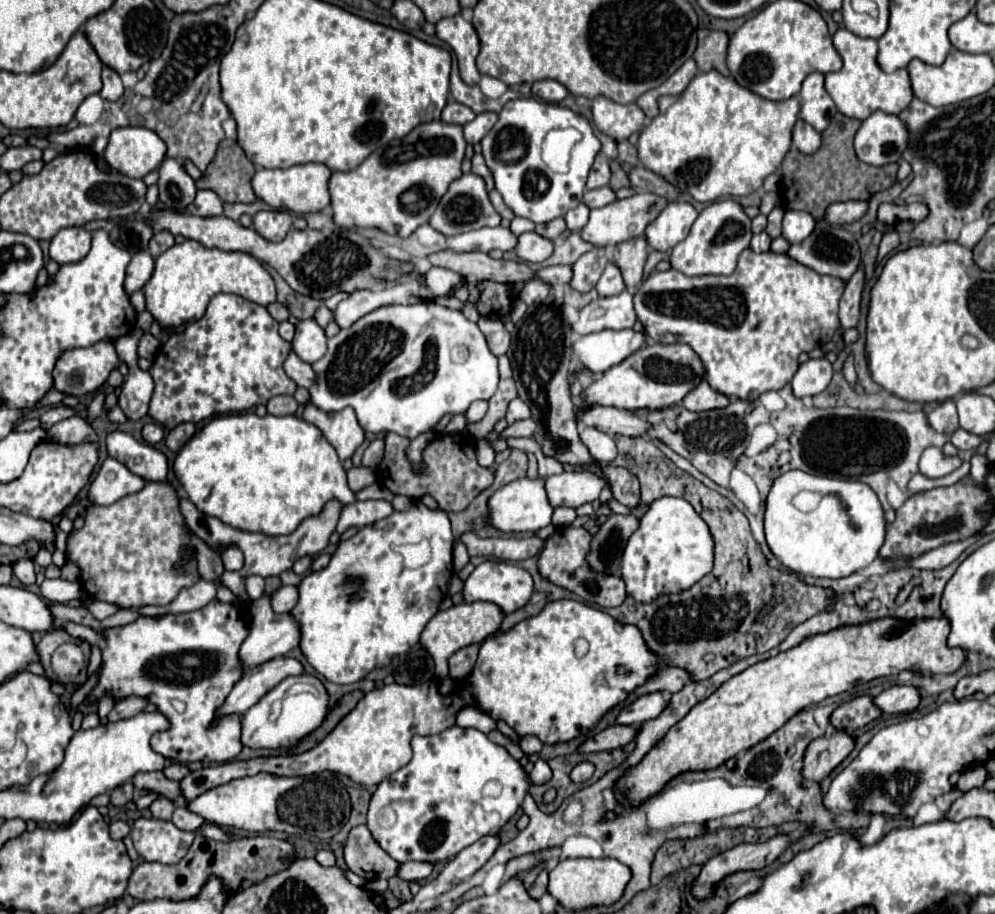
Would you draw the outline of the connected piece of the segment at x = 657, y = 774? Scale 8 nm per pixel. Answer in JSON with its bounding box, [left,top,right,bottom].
[618,618,966,802]

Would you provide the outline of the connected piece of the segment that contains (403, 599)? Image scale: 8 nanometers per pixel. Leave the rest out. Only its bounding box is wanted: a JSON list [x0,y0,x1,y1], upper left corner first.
[290,502,452,684]

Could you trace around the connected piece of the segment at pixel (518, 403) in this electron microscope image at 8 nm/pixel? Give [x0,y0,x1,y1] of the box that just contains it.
[506,398,530,424]

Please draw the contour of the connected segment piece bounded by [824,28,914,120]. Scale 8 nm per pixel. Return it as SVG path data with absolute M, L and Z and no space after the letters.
M838 28L832 36L832 42L844 66L842 70L824 76L824 88L844 116L866 120L876 110L882 110L886 114L900 114L912 102L914 94L910 90L908 70L896 70L892 74L882 72L876 62L876 40L860 38L846 28Z

